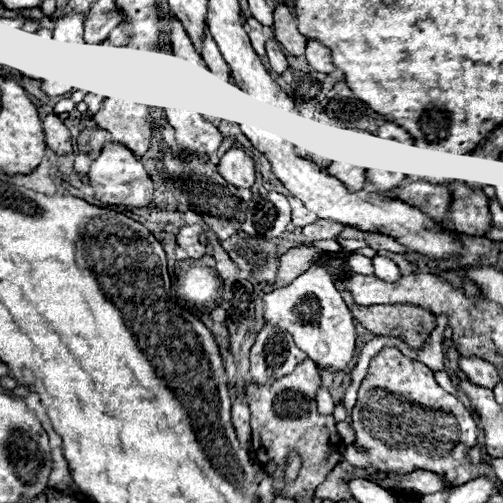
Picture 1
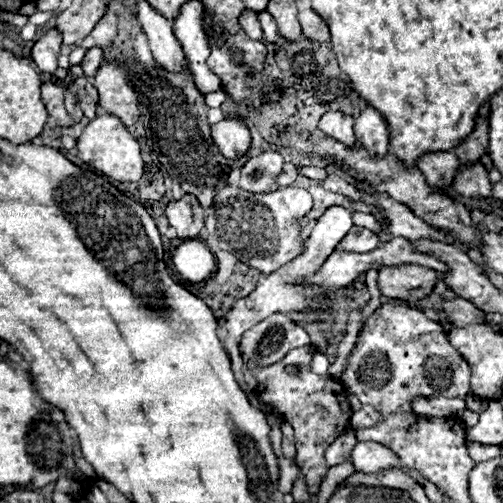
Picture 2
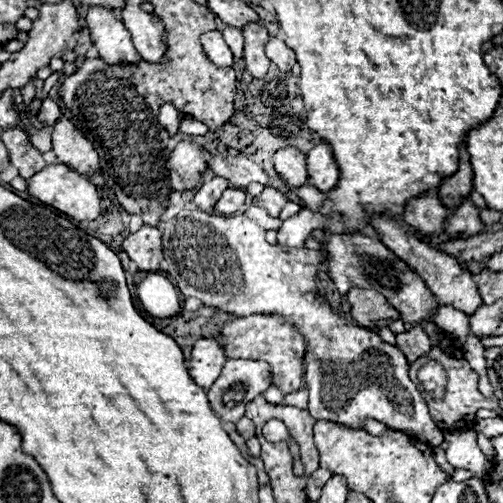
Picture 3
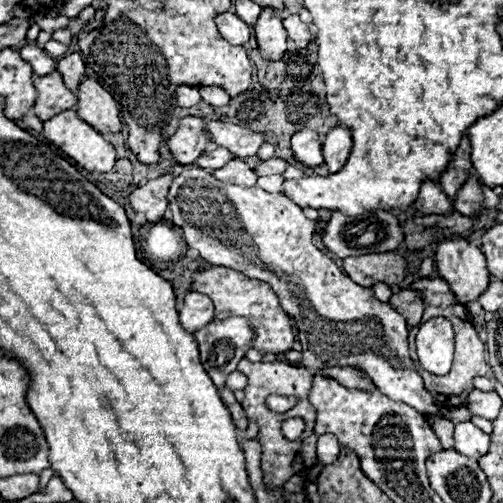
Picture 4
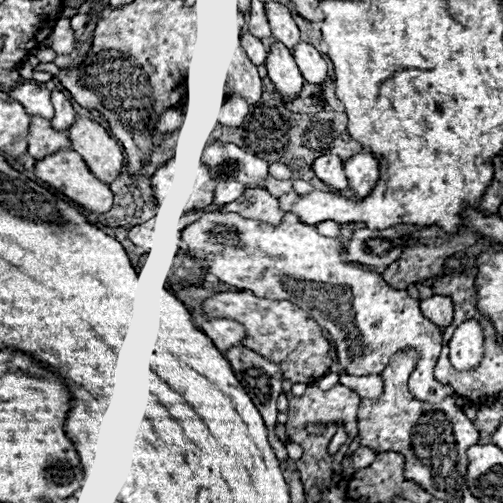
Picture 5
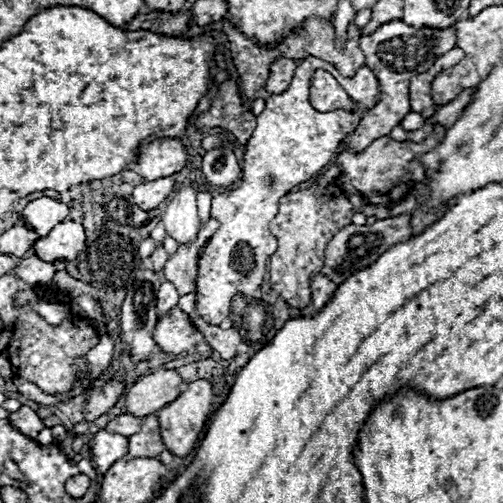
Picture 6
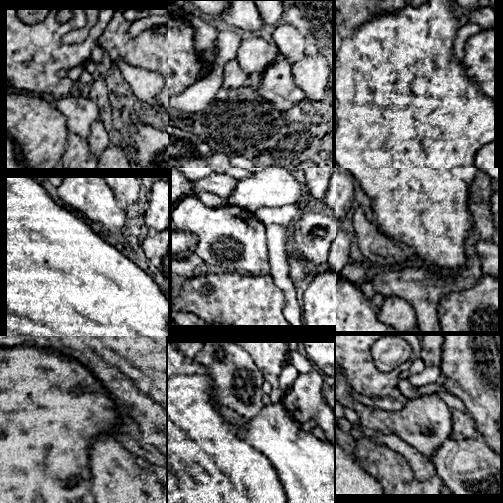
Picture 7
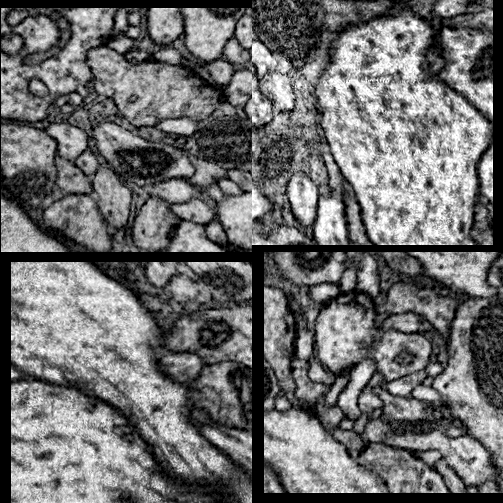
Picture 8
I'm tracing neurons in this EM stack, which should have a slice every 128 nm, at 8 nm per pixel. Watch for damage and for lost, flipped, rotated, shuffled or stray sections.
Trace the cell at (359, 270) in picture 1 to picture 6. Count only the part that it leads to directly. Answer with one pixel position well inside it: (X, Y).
(293, 141)

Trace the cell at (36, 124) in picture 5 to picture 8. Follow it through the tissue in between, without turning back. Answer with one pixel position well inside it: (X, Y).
(71, 179)

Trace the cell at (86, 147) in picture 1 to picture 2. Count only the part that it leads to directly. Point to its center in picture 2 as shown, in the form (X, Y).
(87, 96)

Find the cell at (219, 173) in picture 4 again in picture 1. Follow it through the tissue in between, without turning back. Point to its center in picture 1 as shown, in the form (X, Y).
(302, 216)

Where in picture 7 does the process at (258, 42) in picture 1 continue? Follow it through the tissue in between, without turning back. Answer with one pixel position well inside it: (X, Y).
(254, 53)

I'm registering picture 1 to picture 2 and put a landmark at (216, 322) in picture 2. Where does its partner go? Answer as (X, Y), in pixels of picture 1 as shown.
(218, 349)

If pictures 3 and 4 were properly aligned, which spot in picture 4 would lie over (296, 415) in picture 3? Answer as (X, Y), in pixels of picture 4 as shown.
(289, 373)

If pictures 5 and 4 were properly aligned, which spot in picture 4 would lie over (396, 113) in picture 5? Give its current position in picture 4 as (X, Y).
(371, 97)

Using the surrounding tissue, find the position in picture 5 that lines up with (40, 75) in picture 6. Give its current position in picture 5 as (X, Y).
(461, 83)

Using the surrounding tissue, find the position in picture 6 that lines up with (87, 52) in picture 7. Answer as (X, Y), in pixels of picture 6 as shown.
(54, 442)

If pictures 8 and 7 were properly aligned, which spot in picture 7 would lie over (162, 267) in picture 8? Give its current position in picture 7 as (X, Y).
(154, 251)

